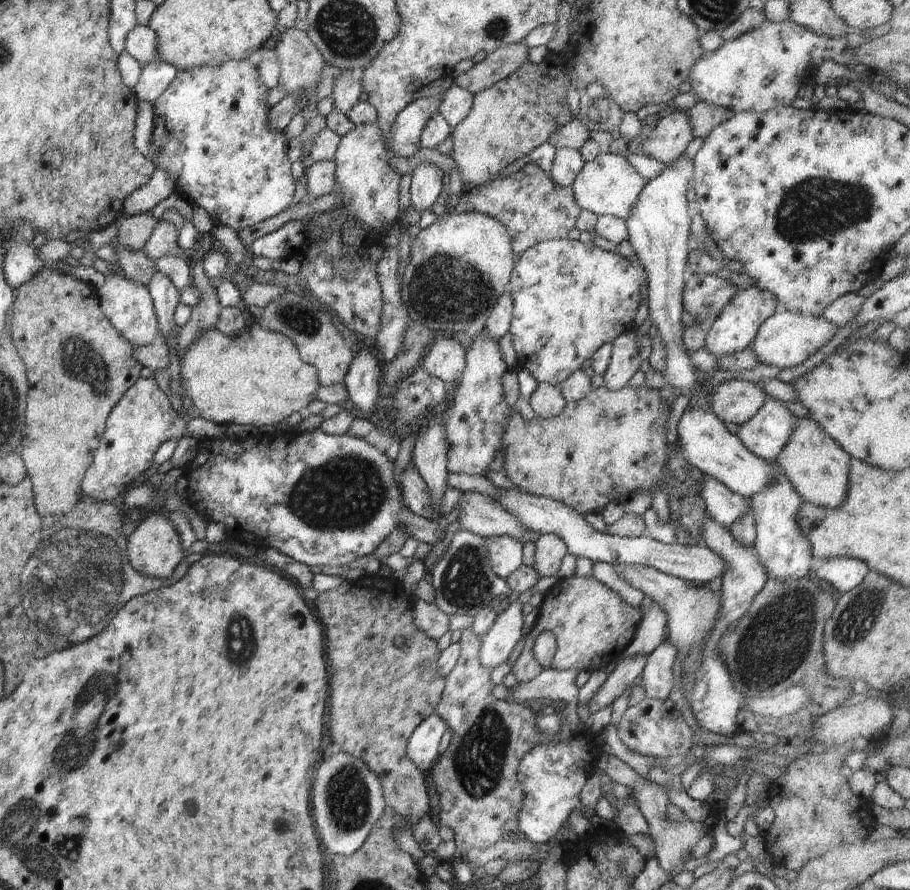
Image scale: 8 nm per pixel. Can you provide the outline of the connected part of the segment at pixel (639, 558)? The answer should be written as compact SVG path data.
M516 488L500 489L498 502L500 502L500 506L504 506L504 510L510 510L512 516L516 514L531 532L538 532L541 535L556 534L564 542L568 554L577 558L589 559L593 563L605 562L612 565L613 568L619 564L648 566L661 571L663 574L674 576L688 584L698 586L708 586L712 580L716 580L718 576L722 578L726 572L726 560L722 556L714 554L706 546L687 546L686 544L678 544L678 542L666 545L652 539L651 536L646 536L646 534L639 538L620 538L619 536L600 533L586 522L584 516L578 515L566 504L546 498L546 496L526 494L526 492L520 492Z

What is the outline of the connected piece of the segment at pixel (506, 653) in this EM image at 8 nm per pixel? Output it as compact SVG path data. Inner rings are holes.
M516 602L512 603L505 612L499 611L492 628L482 638L479 660L488 670L498 668L500 664L507 662L512 650L523 637L522 608L523 606Z

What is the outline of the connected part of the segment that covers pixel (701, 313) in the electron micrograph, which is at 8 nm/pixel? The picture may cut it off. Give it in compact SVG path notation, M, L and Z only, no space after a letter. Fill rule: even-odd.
M689 273L682 301L686 311L696 318L697 326L701 323L712 324L737 292L734 284L716 274Z

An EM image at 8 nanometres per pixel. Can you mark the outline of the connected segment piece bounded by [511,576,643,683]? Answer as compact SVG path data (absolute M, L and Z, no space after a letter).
M593 576L559 579L544 595L538 618L532 630L524 637L525 644L518 660L511 666L517 681L531 682L543 667L536 661L532 648L542 632L552 632L558 643L552 658L551 669L558 671L594 671L604 669L610 662L619 662L624 650L630 646L643 613L640 607L632 607L621 596L599 582Z

